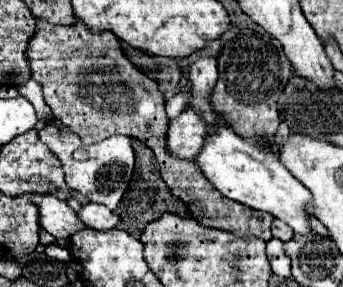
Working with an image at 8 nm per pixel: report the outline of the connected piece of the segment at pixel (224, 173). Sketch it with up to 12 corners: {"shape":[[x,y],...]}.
{"shape":[[216,127],[196,161],[228,199],[312,233],[278,135]]}

